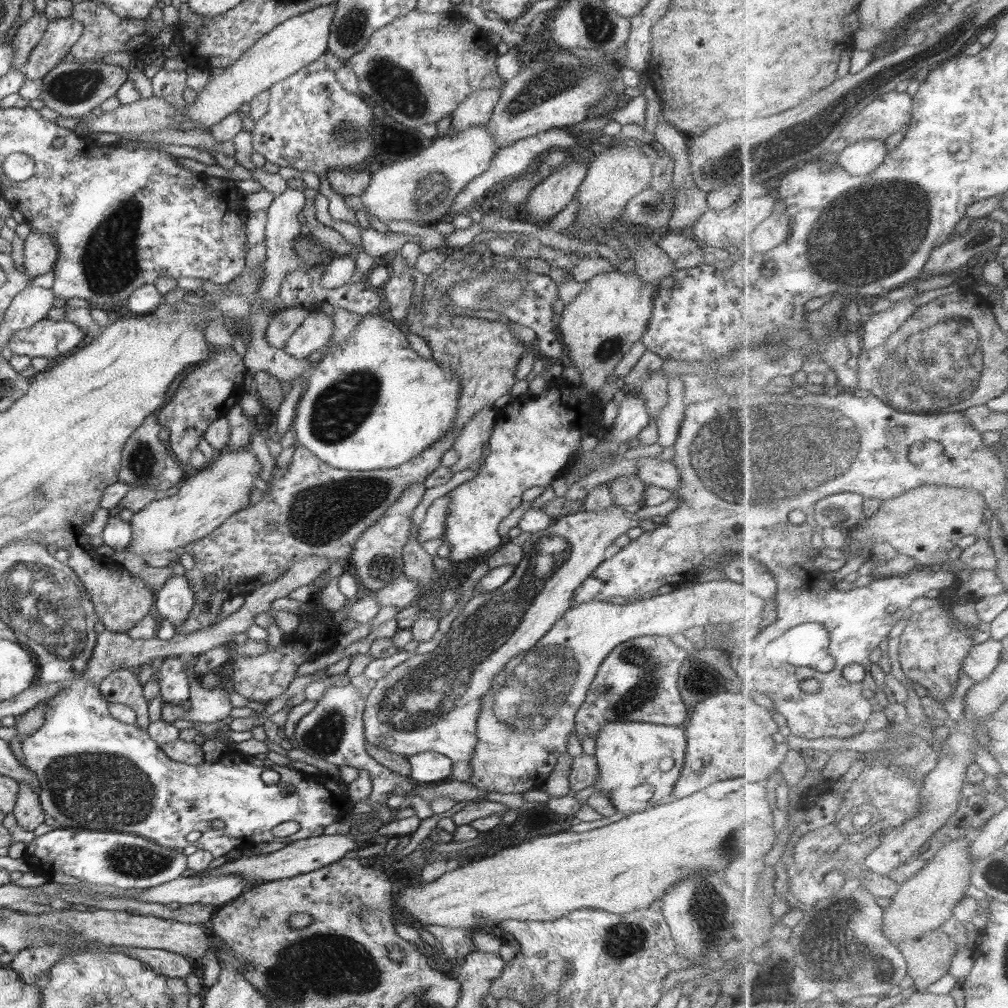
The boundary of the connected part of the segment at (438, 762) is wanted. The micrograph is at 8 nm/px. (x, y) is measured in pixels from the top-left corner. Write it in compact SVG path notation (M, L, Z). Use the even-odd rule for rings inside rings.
M426 751L407 758L411 765L410 779L419 784L434 784L452 775L452 759L443 754Z

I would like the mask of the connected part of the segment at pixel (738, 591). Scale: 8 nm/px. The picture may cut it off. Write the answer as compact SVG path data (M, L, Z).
M723 577L719 580L703 582L702 584L696 583L694 587L680 585L678 589L675 589L668 594L646 596L645 598L636 600L634 603L628 602L624 605L618 605L606 601L594 601L580 603L570 607L564 612L564 614L562 614L562 618L554 624L554 627L538 643L534 644L530 650L526 650L526 652L514 656L510 662L507 662L506 666L502 668L502 672L498 673L498 676L494 676L494 682L490 684L488 692L482 696L480 700L482 710L480 710L478 714L476 728L478 744L476 744L473 754L470 756L471 776L468 782L472 783L474 787L478 787L478 789L486 790L488 792L525 793L536 788L542 788L545 781L550 777L551 772L554 770L560 754L562 754L564 750L568 752L568 734L575 730L575 714L584 702L584 699L590 690L593 678L598 672L598 668L600 668L602 661L618 646L618 644L625 643L628 640L640 636L668 636L668 634L676 634L676 632L682 632L682 630L692 628L692 626L708 626L710 629L714 629L722 628L724 626L735 626L738 622L750 622L750 620L762 624L768 620L771 615L772 610L770 610L766 599L756 594L752 588L746 590L743 586L738 586L738 583L732 582Z

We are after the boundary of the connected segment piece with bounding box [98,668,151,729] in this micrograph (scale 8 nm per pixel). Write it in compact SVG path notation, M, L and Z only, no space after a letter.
M132 668L112 671L108 677L99 682L98 689L109 704L120 702L130 706L136 712L136 725L141 729L148 728L151 723L148 717L148 703L144 699L144 689L140 685L138 675L134 675Z

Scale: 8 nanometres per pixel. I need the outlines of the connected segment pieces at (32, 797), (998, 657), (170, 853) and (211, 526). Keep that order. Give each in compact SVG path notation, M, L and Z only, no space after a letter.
M18 780L18 794L13 810L17 823L24 830L30 831L40 826L44 822L44 818L46 818L38 794L32 790L32 787L34 786L28 786L28 784Z
M991 639L977 644L974 650L970 650L970 656L966 658L963 670L978 683L988 680L1002 662L1002 654L1004 643L1000 640Z
M60 827L35 837L26 844L23 859L35 871L50 878L56 871L64 872L74 878L79 878L90 884L106 886L108 884L118 888L143 888L158 886L176 880L182 876L187 868L187 856L182 850L166 848L156 844L153 840L132 833L118 831L100 831L90 829L65 829Z
M250 447L224 449L214 461L208 462L200 470L191 470L174 496L160 496L143 510L134 513L129 524L134 540L126 552L133 552L143 560L143 556L161 554L172 550L182 551L190 542L200 540L216 531L226 520L251 504L254 481L262 472L262 464L254 456Z

